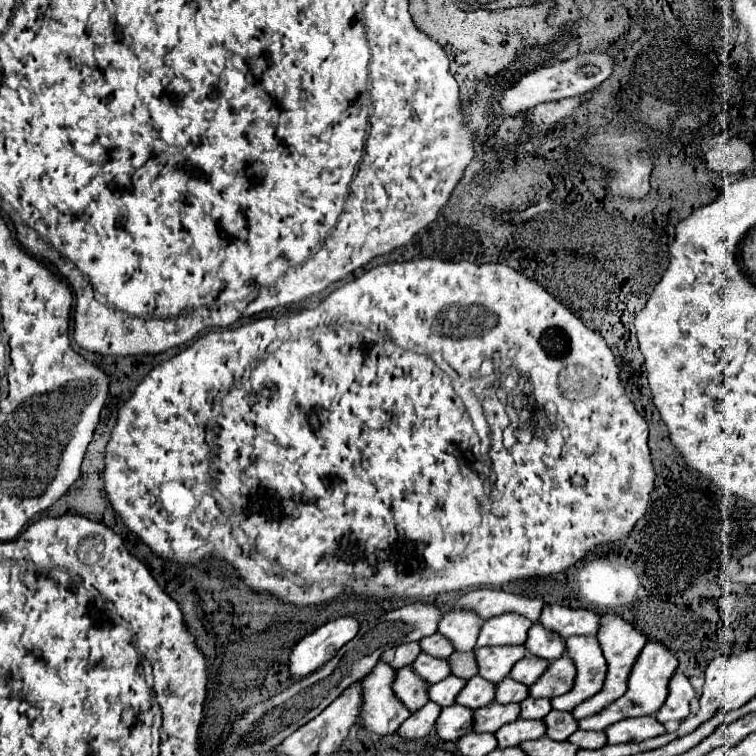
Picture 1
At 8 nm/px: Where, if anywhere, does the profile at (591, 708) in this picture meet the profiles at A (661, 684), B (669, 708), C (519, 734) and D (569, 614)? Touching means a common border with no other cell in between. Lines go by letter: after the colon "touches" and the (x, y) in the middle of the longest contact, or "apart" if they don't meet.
A: touches (624, 692)
B: apart
C: apart
D: touches (599, 625)

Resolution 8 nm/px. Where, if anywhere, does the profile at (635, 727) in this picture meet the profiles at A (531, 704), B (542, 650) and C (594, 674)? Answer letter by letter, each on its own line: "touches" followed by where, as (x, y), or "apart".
A: apart
B: apart
C: apart

